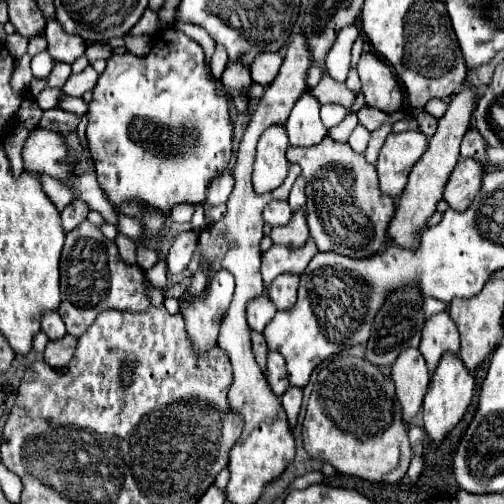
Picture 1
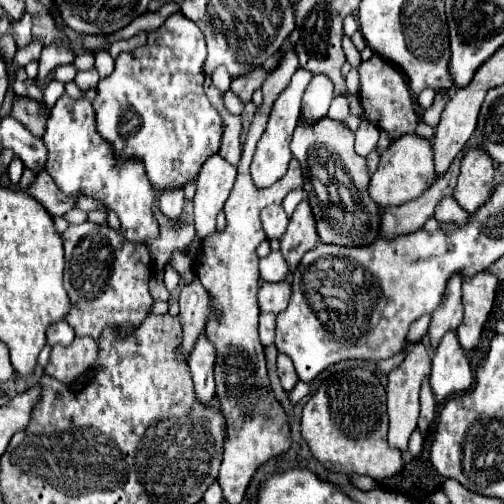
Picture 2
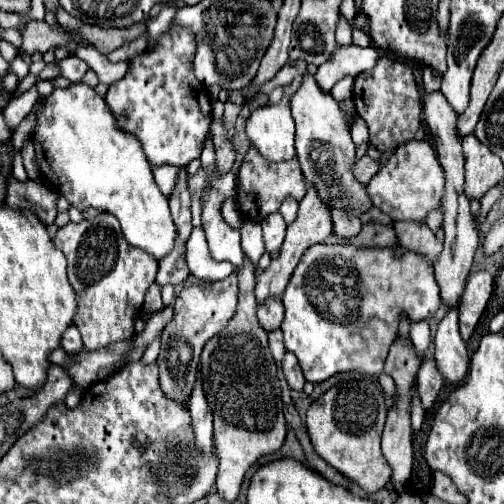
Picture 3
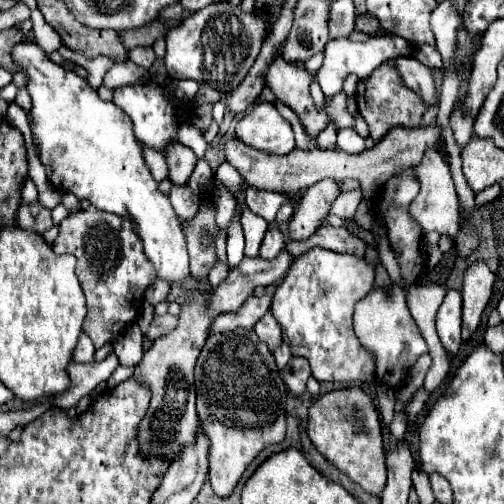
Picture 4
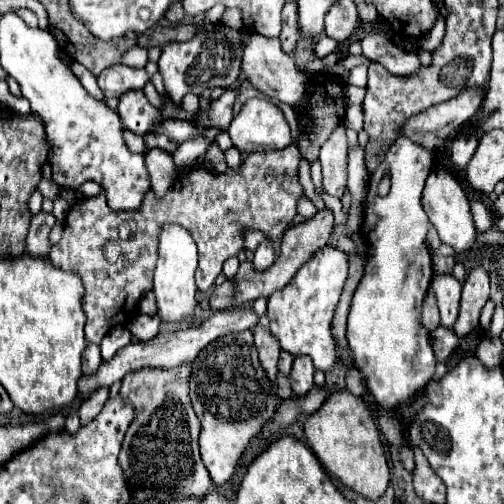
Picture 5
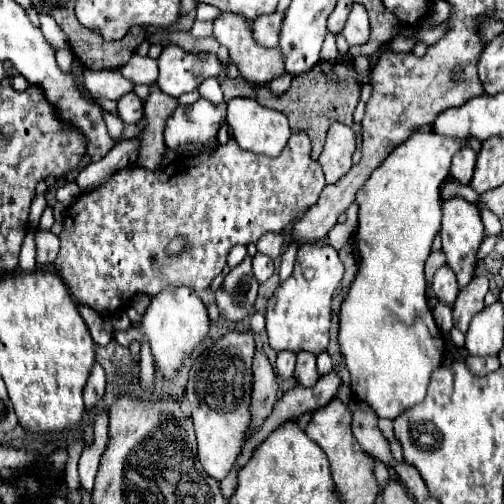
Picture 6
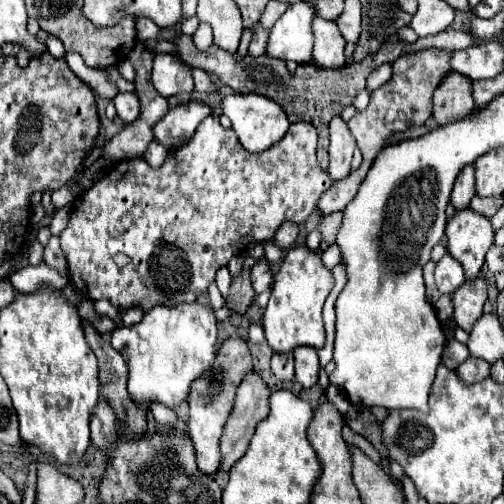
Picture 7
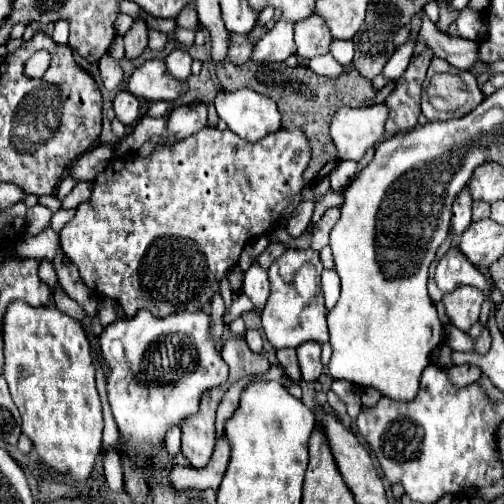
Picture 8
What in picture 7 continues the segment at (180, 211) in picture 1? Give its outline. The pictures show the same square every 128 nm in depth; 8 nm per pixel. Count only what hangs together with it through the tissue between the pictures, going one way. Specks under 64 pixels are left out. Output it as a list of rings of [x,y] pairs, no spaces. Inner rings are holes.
[[[66,52],[66,62],[68,62],[68,68],[80,80],[84,80],[84,84],[88,84],[88,88],[96,96],[106,98],[106,100],[112,100],[118,94],[118,86],[106,76],[106,72],[104,70],[96,70],[96,68],[88,68],[84,64],[84,60],[80,60],[80,54],[78,52]]]

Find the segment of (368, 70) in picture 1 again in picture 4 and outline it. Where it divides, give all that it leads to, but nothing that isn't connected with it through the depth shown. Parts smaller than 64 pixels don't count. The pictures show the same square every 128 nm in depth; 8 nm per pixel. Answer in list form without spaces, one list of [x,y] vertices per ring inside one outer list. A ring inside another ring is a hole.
[[[392,62],[382,64],[372,76],[364,78],[364,94],[356,94],[356,102],[358,102],[358,114],[368,122],[370,126],[370,138],[372,140],[382,140],[390,128],[396,126],[404,126],[404,128],[414,128],[420,126],[420,118],[424,114],[424,104],[420,102],[420,96],[416,92],[412,92],[410,88],[406,88],[402,84],[402,76],[396,70],[396,66]]]

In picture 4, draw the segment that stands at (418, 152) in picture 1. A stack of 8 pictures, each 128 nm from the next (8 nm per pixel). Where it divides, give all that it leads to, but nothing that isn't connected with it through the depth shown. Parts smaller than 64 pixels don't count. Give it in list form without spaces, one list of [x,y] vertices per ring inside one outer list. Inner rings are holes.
[[[430,148],[428,152],[424,152],[424,158],[414,168],[414,172],[420,182],[420,192],[408,208],[412,212],[412,218],[426,230],[438,230],[440,234],[448,234],[450,238],[454,238],[460,230],[460,202],[454,190],[454,182],[452,182],[448,164],[436,150]],[[358,188],[358,190],[352,190],[352,192],[342,192],[334,204],[332,204],[332,214],[336,214],[338,218],[352,218],[352,214],[356,212],[356,206],[362,202],[364,198],[364,192]]]

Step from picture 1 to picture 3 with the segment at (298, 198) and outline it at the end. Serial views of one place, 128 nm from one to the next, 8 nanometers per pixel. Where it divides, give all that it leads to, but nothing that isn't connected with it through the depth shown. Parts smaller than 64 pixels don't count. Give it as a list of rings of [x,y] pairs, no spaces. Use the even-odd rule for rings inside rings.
[[[290,196],[290,198],[284,198],[284,202],[282,202],[282,216],[284,216],[284,220],[290,224],[290,222],[294,222],[294,218],[296,218],[296,212],[298,212],[298,204],[296,204],[296,200]]]

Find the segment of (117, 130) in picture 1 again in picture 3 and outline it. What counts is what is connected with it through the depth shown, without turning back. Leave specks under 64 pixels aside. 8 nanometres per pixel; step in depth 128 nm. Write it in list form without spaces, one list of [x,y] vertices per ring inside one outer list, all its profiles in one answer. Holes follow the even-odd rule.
[[[172,22],[154,48],[128,60],[128,72],[122,80],[108,86],[106,104],[112,110],[116,126],[122,132],[136,134],[150,166],[172,164],[184,168],[200,156],[210,134],[212,102],[208,90],[192,72],[192,56],[196,54],[196,38],[188,28],[176,28]]]

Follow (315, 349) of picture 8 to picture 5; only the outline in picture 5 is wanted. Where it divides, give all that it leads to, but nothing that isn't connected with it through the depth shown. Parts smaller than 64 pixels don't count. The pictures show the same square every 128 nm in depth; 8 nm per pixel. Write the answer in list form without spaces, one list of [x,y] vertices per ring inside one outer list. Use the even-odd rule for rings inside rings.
[[[300,356],[300,358],[294,358],[294,364],[292,364],[292,372],[290,372],[290,386],[292,386],[292,392],[296,396],[304,396],[308,394],[312,388],[314,388],[314,364],[310,360],[310,356]]]

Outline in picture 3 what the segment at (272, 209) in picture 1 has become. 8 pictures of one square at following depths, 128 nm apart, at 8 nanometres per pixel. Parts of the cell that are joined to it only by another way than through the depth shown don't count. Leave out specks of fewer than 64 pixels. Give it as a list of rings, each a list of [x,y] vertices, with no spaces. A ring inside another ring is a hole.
[[[274,212],[262,220],[262,234],[264,234],[266,252],[270,254],[278,252],[284,242],[284,234],[286,234],[286,222],[280,216],[280,212]]]

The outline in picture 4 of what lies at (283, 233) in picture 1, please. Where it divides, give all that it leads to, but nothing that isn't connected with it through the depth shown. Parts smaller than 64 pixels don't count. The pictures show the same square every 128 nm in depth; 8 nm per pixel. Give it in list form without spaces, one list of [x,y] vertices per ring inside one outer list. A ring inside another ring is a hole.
[[[320,180],[308,188],[290,220],[288,232],[290,240],[306,240],[310,238],[318,226],[326,220],[332,200],[340,194],[340,186],[336,180]],[[270,284],[266,286],[262,296],[248,296],[248,300],[242,304],[242,308],[238,312],[230,312],[230,314],[220,314],[212,328],[210,334],[218,334],[218,332],[226,332],[226,330],[236,330],[236,328],[254,328],[254,324],[270,310],[272,304],[272,296],[276,292],[278,284]]]

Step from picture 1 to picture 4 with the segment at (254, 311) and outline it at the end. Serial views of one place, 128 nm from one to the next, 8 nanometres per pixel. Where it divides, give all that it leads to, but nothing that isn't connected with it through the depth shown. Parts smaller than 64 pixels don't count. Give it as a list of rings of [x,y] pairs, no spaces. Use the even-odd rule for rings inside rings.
[[[280,344],[276,350],[274,350],[274,358],[276,358],[276,364],[278,364],[278,368],[282,370],[286,364],[288,364],[288,360],[292,358],[292,354],[290,354],[290,348],[288,348],[288,344]]]

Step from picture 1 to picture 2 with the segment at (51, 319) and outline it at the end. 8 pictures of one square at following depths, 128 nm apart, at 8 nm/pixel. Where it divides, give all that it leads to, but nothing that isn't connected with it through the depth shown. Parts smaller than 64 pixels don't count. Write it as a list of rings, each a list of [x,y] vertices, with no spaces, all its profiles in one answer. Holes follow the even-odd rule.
[[[58,320],[58,322],[52,322],[52,326],[48,326],[48,344],[54,346],[54,344],[72,344],[74,340],[74,330],[70,328],[70,324],[66,320]]]

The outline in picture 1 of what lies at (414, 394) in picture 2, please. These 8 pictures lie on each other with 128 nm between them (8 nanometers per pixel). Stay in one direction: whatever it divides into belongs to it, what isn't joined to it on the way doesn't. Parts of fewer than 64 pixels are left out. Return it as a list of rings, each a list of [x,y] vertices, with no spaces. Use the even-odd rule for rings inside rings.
[[[406,348],[392,366],[392,380],[396,384],[396,396],[402,404],[404,420],[408,422],[420,408],[428,388],[428,368],[418,348]]]

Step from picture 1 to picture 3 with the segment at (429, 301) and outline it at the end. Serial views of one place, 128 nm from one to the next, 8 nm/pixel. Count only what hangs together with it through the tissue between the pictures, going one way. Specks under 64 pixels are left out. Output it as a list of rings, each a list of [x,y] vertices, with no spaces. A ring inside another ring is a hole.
[[[423,320],[412,324],[409,335],[412,343],[416,346],[416,352],[422,356],[424,350],[428,348],[428,344],[431,343],[431,331],[428,323]]]

